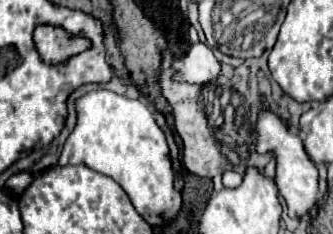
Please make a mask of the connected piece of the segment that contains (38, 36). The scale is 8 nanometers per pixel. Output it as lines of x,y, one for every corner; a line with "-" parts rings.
39,24
33,32
33,42
41,60
47,64
63,64
71,56
77,56
83,50
91,48
89,38
71,34
65,28
51,24

